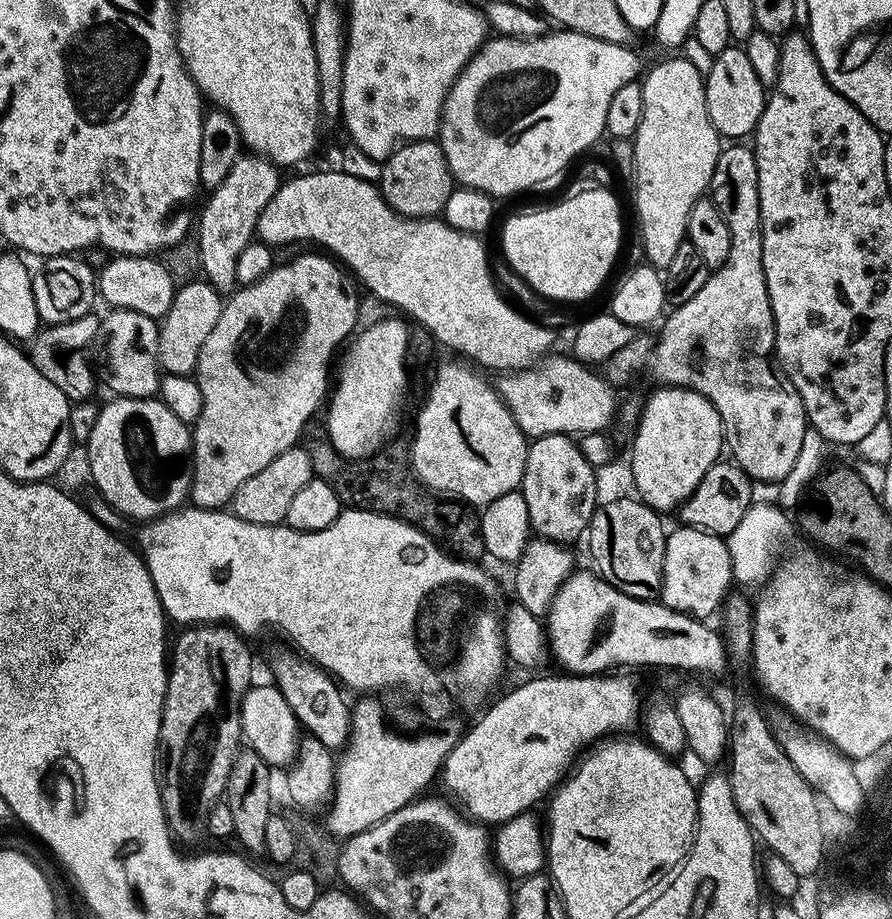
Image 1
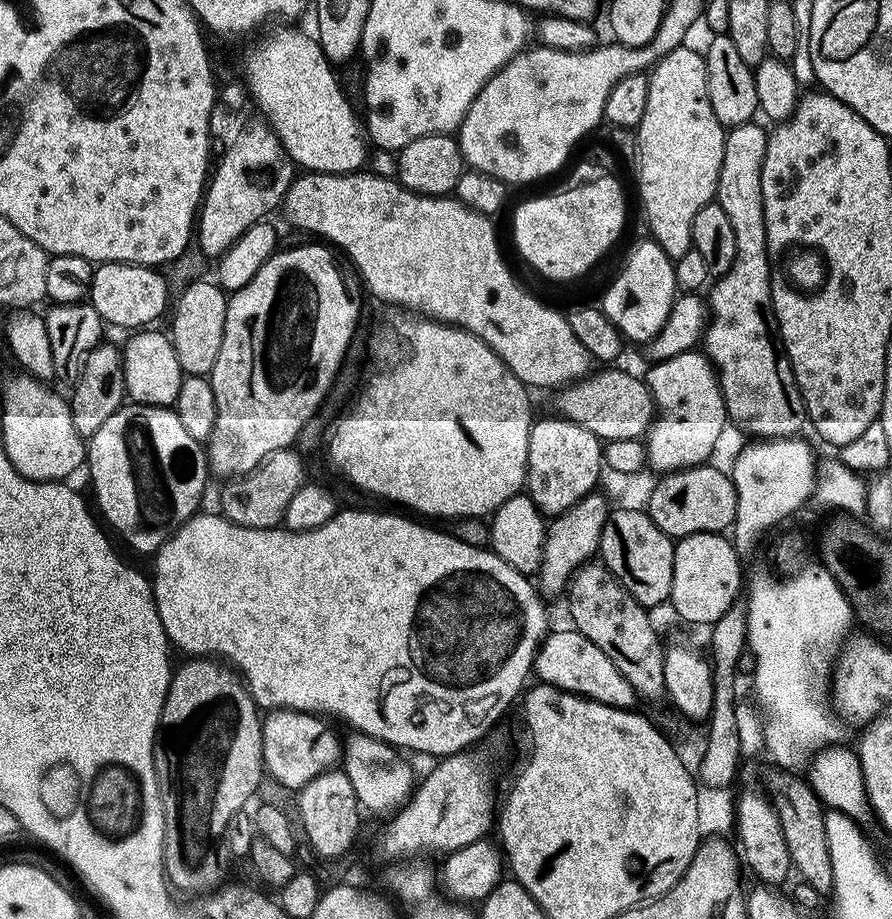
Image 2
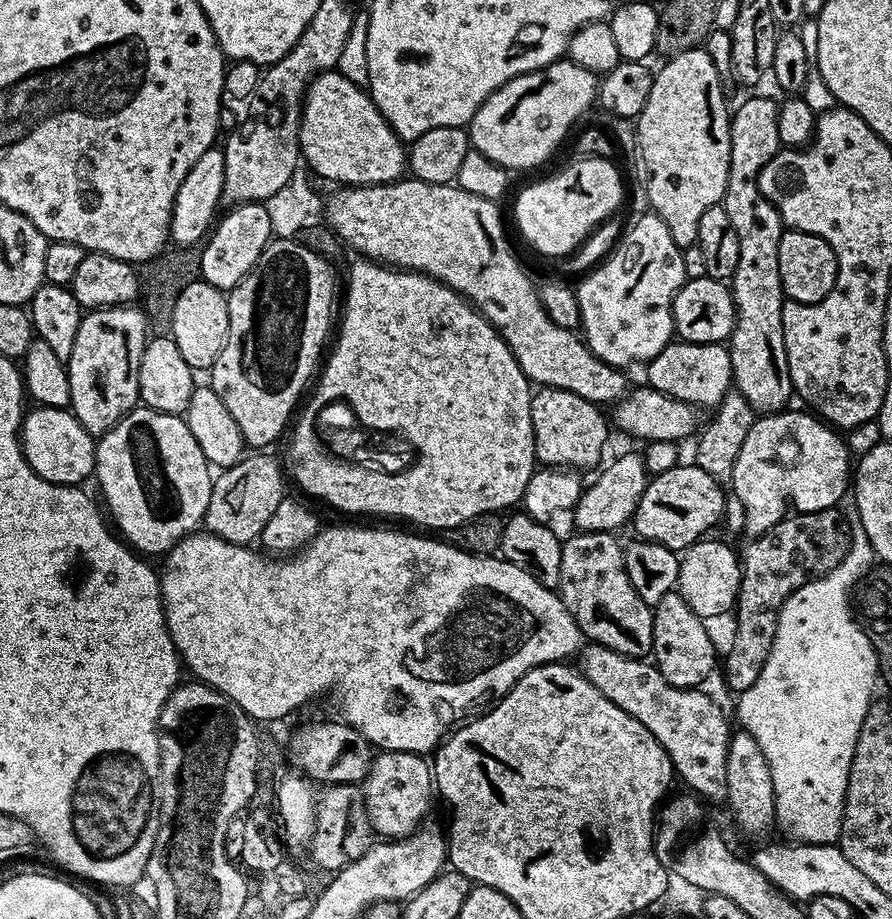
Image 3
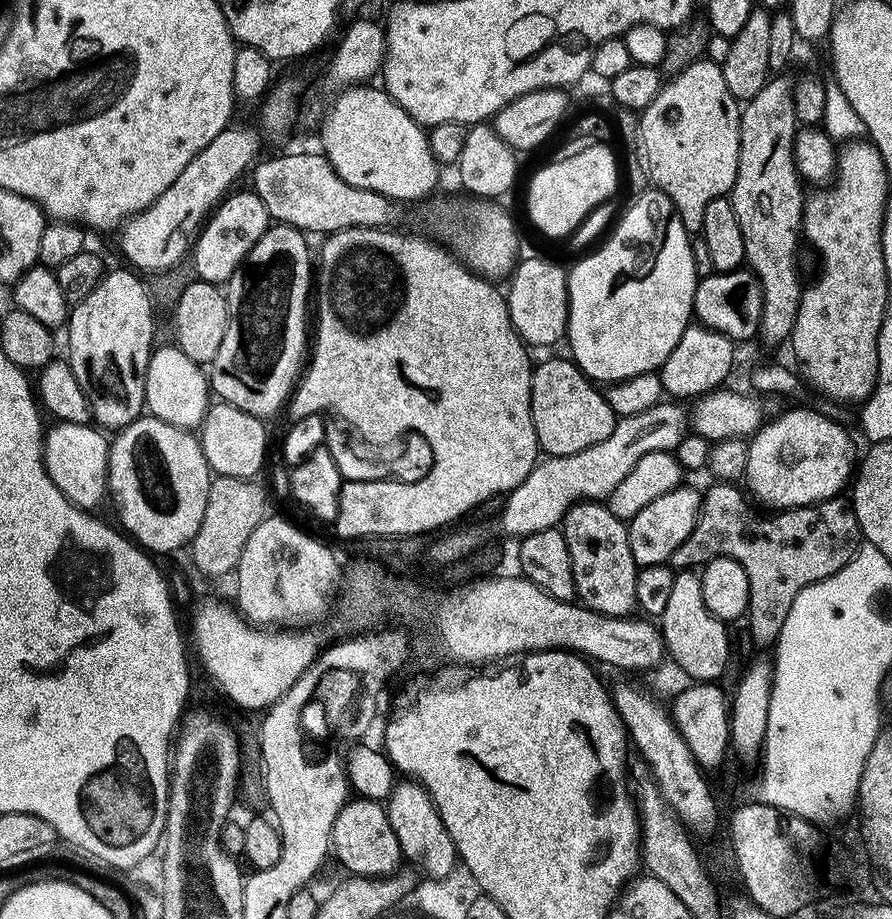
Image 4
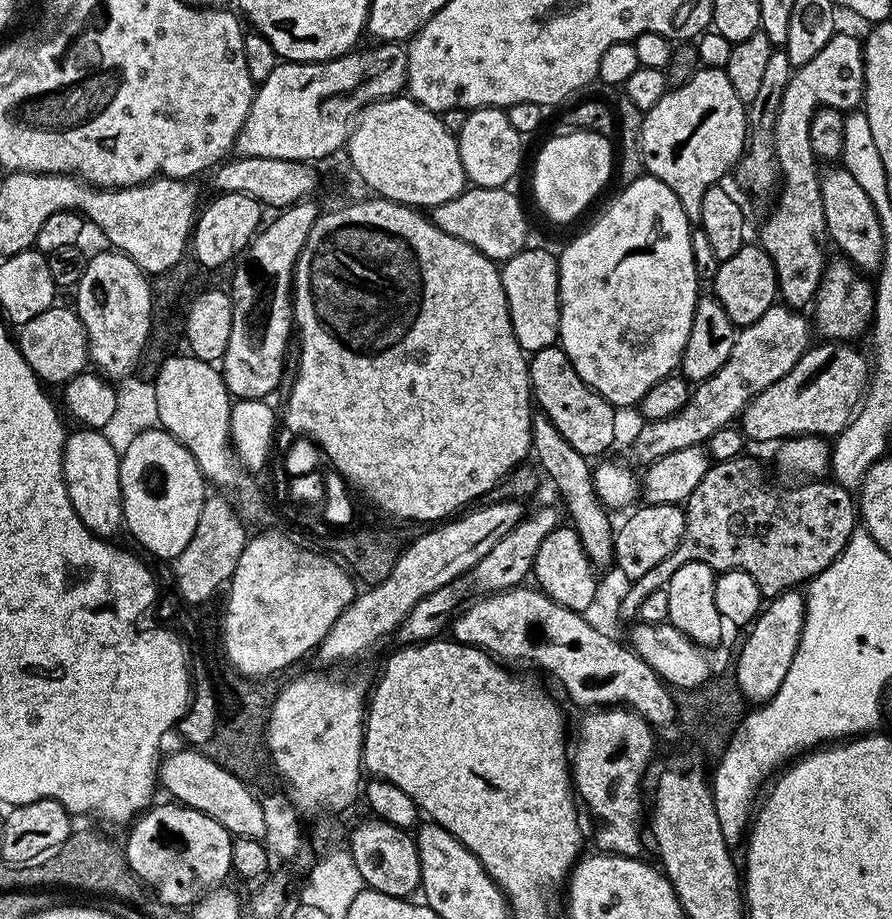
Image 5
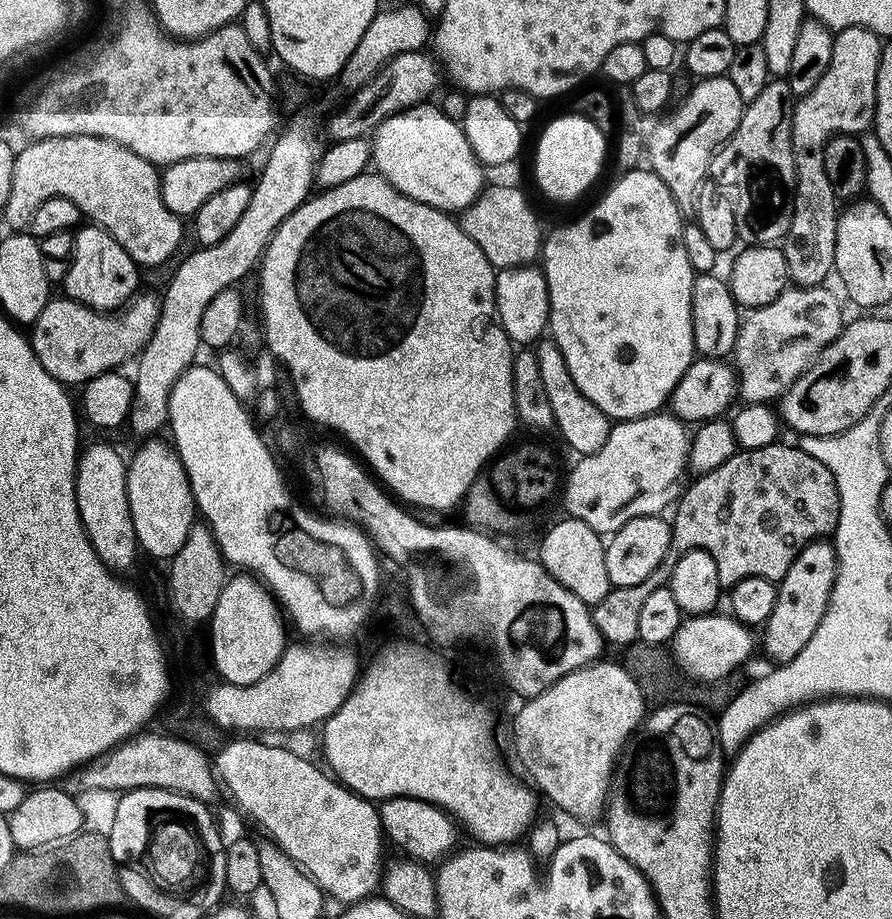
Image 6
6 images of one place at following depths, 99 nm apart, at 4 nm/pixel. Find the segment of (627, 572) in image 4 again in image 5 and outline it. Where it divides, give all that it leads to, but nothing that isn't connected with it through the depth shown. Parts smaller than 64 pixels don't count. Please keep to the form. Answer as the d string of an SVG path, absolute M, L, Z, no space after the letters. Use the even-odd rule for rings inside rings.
M536 414L532 417L532 452L540 459L539 467L560 487L564 495L564 504L568 507L570 527L576 531L576 538L580 541L580 548L593 565L613 563L616 555L616 542L614 539L614 523L610 517L609 509L600 503L594 483L594 468L589 457L578 454L574 446L568 442L552 425L548 416Z

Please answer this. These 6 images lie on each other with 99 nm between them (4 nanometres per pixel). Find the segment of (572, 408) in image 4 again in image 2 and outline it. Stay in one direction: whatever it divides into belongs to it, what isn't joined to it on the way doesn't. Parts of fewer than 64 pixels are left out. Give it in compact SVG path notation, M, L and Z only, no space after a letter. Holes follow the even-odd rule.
M551 415L545 420L537 419L530 430L526 492L545 517L555 518L597 491L605 461L600 437L586 430L586 426L578 426L578 422Z

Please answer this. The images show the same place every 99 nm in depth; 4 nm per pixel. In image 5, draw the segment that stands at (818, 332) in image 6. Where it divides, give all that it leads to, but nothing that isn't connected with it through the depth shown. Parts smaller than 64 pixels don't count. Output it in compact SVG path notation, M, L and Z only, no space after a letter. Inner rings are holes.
M773 306L770 310L766 310L766 314L762 314L762 318L758 318L758 322L739 329L730 358L726 358L726 362L710 379L699 381L691 389L688 401L682 406L680 412L674 413L670 418L641 423L640 433L636 436L636 456L641 460L642 465L648 466L672 451L703 445L718 430L729 427L743 412L745 406L758 393L766 390L766 386L778 382L778 378L785 376L799 362L810 344L808 341L809 321L807 324L800 316L803 315L799 311L787 306Z

